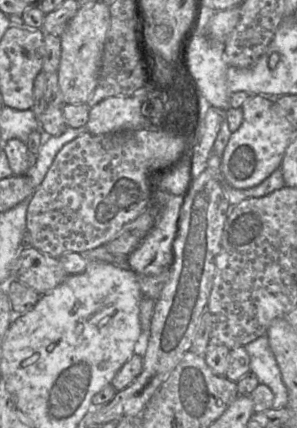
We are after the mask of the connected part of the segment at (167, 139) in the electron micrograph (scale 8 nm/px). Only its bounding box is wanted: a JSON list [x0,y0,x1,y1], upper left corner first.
[26,128,183,257]

